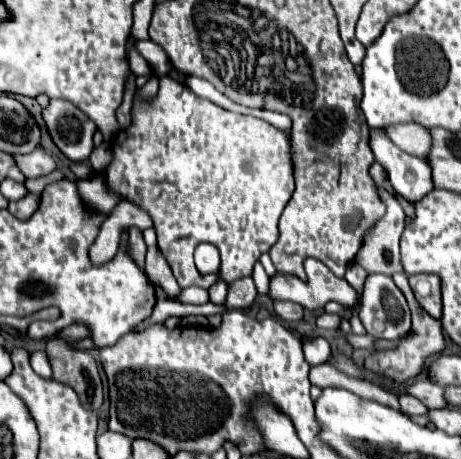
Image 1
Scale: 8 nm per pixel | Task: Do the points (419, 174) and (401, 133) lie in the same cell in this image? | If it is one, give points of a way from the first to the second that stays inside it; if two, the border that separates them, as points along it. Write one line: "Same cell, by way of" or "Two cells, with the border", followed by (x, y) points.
Two cells, with the border (386, 129), (390, 140), (398, 148), (418, 158), (426, 159)

